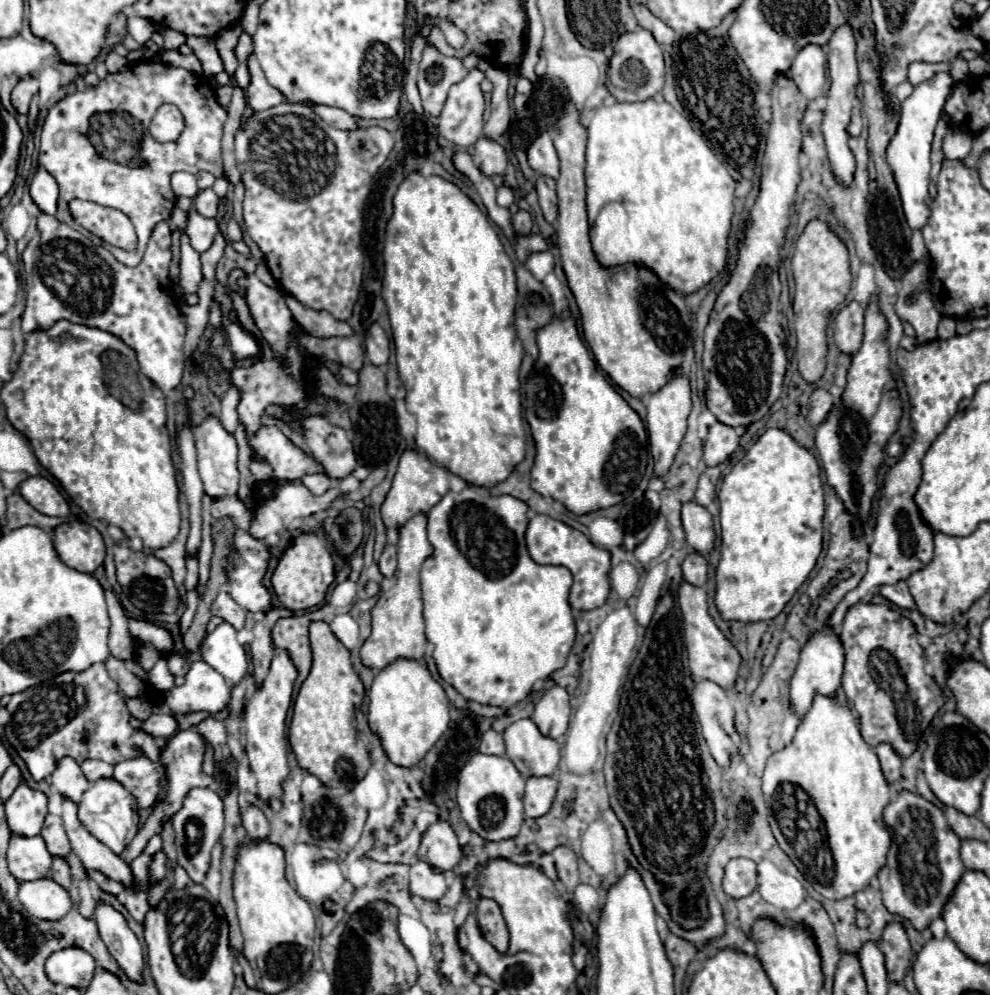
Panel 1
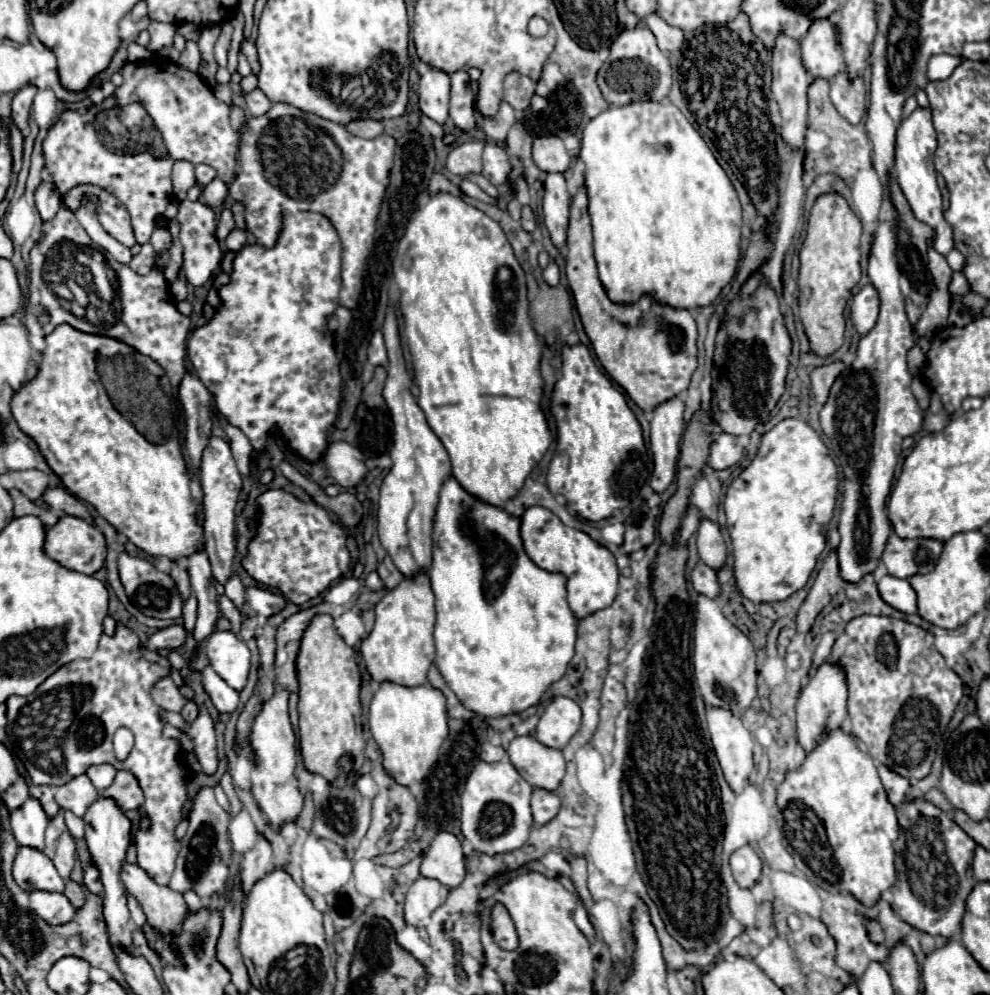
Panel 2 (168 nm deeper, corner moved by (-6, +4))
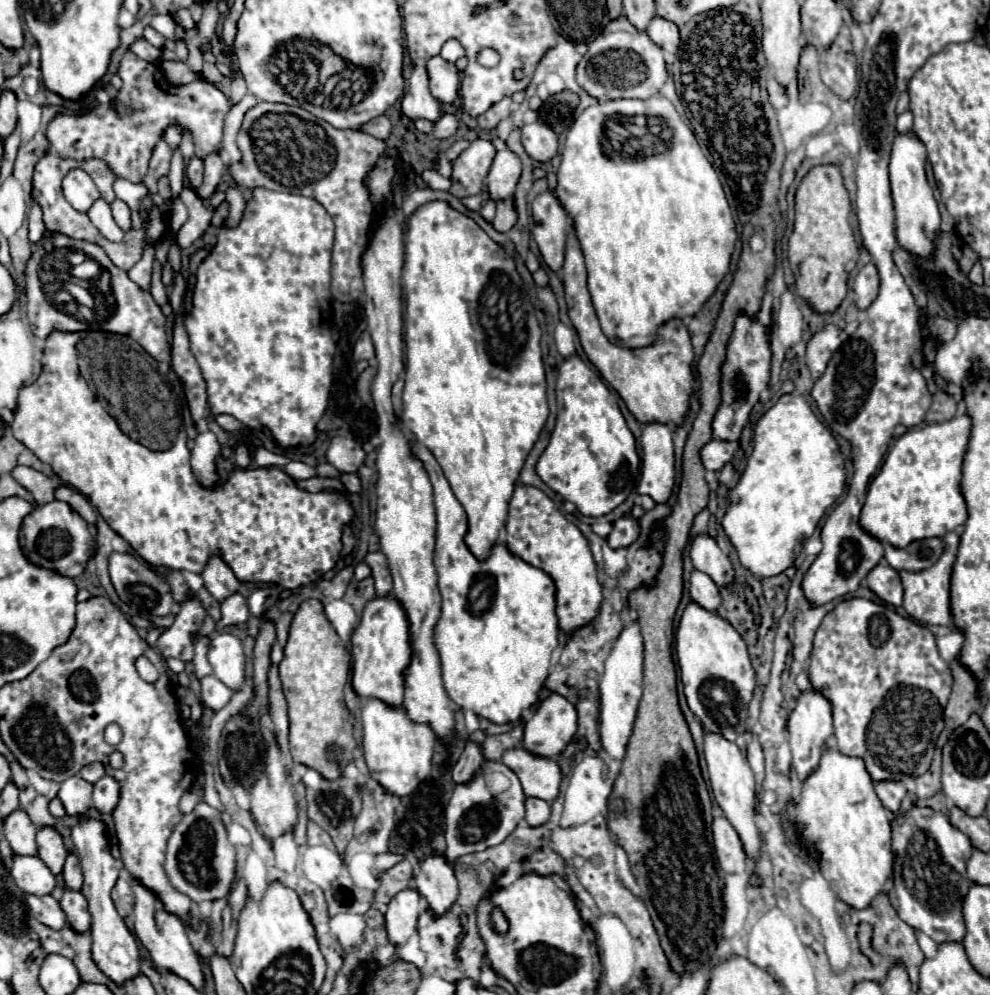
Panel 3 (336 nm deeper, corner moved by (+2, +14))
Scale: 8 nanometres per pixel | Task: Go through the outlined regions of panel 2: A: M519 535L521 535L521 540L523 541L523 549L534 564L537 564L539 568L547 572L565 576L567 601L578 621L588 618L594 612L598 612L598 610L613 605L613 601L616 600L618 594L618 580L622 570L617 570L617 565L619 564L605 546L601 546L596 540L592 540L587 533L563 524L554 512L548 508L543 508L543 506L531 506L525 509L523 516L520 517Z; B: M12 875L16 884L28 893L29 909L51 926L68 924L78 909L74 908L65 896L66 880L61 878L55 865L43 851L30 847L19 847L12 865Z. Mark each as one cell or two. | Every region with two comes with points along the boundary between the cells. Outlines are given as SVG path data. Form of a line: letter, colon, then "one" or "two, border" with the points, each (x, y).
A: one
B: two, border (28, 893), (34, 890), (63, 893)

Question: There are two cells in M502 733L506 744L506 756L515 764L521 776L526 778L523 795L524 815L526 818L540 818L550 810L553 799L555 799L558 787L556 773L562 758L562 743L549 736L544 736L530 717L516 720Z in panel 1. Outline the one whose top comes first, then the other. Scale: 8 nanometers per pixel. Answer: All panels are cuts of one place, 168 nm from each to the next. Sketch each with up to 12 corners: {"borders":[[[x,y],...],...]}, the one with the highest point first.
{"borders":[[[530,717],[505,728],[506,756],[523,778],[558,772],[562,743]],[[556,774],[529,776],[523,795],[526,818],[550,810]]]}

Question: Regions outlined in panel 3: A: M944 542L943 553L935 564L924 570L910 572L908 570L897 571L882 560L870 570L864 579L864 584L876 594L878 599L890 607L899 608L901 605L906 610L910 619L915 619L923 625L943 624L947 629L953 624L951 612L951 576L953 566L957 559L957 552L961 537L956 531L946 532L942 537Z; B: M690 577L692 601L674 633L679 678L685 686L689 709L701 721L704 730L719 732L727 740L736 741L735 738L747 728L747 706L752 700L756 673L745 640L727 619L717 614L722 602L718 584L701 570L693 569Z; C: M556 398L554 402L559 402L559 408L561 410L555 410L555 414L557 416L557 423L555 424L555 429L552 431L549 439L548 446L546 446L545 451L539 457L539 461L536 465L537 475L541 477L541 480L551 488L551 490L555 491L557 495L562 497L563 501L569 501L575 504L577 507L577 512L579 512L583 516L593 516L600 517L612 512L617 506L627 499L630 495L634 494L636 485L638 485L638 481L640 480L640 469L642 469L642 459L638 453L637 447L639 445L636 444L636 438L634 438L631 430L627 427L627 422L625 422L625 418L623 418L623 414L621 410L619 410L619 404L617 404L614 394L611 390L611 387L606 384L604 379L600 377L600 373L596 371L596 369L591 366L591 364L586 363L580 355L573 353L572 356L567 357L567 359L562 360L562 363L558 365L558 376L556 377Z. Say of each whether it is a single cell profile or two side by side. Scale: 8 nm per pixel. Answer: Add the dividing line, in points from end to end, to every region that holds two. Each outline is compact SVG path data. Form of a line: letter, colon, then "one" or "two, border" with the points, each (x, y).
A: two, border (900, 571), (899, 576), (903, 589), (902, 604)
B: two, border (692, 601), (697, 601), (707, 609), (715, 611)
C: one

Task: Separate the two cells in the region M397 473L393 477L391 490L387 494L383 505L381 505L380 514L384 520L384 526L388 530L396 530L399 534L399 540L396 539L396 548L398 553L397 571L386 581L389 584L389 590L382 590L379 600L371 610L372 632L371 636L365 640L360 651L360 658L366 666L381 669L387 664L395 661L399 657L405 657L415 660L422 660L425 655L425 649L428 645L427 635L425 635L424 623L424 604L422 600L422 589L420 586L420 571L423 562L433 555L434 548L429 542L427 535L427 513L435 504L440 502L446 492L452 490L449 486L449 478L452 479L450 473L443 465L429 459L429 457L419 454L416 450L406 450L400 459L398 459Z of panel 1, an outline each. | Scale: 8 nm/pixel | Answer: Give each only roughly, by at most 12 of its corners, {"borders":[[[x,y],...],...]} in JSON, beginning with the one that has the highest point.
{"borders":[[[416,450],[398,461],[380,511],[398,530],[452,490],[447,469]],[[427,513],[396,530],[397,571],[371,610],[360,658],[422,660]]]}

